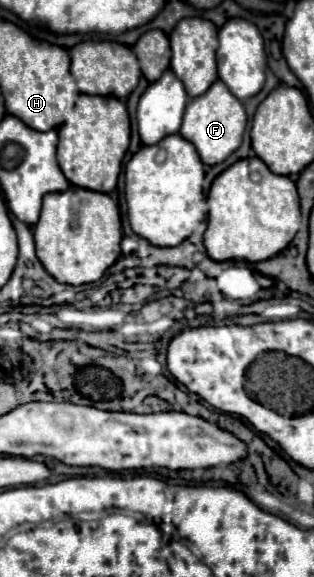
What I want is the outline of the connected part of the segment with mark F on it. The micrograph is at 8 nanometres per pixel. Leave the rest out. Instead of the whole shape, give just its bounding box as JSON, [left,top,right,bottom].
[180,80,246,166]

